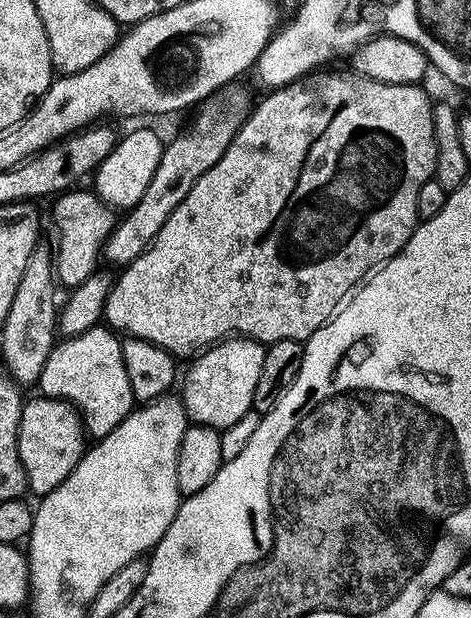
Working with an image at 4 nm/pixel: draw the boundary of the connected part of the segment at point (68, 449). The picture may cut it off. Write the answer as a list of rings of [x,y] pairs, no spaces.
[[[36,397],[30,402],[28,399],[21,407],[17,447],[26,487],[30,491],[34,490],[37,496],[44,496],[59,488],[59,484],[71,476],[86,452],[87,435],[81,416],[71,403],[58,398]]]

